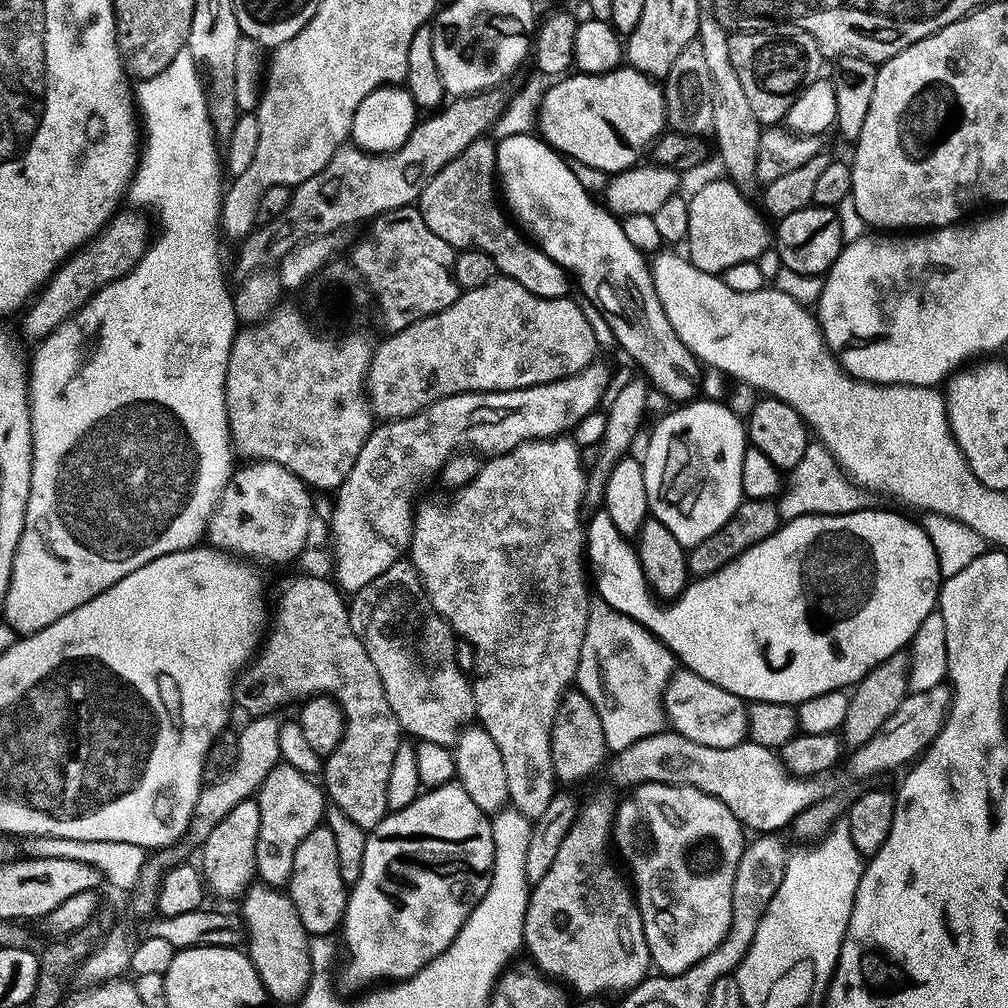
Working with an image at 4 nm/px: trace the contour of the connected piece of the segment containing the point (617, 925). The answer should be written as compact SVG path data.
M592 796L589 798L588 801L581 803L579 805L577 814L576 814L576 821L572 823L570 826L570 830L566 834L566 838L562 838L562 846L558 846L558 854L554 858L553 864L550 866L550 870L546 870L546 878L542 878L537 882L537 884L531 885L529 894L528 894L528 905L526 906L526 918L524 919L524 943L522 945L523 951L526 953L528 951L527 959L531 961L531 963L535 964L537 968L540 969L541 972L544 973L545 976L559 982L565 989L571 990L573 988L574 991L577 992L580 998L600 998L603 997L605 994L603 992L620 992L619 994L627 993L629 990L637 988L638 985L646 979L649 975L650 969L653 967L652 963L652 955L650 954L650 950L648 949L648 943L646 942L646 934L644 933L644 927L642 926L642 914L640 913L640 906L636 902L636 898L634 895L634 888L633 885L630 883L629 877L625 875L623 871L622 873L616 869L616 864L612 861L612 856L608 853L608 844L610 848L610 841L613 839L614 836L614 821L616 819L616 805L617 801L615 799L611 800L608 796Z

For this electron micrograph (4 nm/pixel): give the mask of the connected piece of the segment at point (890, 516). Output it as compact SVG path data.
M869 506L859 512L847 512L841 516L803 516L781 523L778 531L770 534L770 538L750 546L750 550L738 554L734 562L722 566L722 570L693 579L684 589L684 593L671 602L661 602L654 595L652 587L642 574L635 547L621 536L610 514L604 510L593 512L596 513L593 514L592 521L587 521L586 524L586 560L590 565L595 595L614 610L634 618L634 622L654 633L685 669L701 675L707 681L720 686L722 690L730 690L730 694L738 694L745 702L782 702L799 706L806 698L814 698L818 694L851 689L867 672L874 670L874 666L890 658L890 654L907 649L911 645L918 626L922 626L922 622L937 607L940 599L942 577L938 558L923 527L917 521L915 524L896 512L879 512L875 506Z

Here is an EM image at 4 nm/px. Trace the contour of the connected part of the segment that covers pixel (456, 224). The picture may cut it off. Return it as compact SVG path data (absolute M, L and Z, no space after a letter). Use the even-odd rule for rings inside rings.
M481 138L470 142L458 158L446 162L446 166L442 166L442 170L438 170L422 190L418 201L422 218L426 218L426 226L430 226L430 230L434 230L434 234L452 248L473 248L490 254L496 263L497 273L526 286L530 294L538 294L542 298L568 296L569 273L561 265L552 263L531 239L523 240L521 229L508 216L509 221L504 217L506 212L498 199L495 150L492 140Z

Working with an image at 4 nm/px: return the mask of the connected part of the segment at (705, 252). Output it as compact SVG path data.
M728 178L724 180L712 180L708 186L711 192L696 191L693 196L690 196L689 201L690 213L688 214L688 228L686 239L684 241L685 247L688 246L686 256L692 265L696 268L721 275L732 266L738 263L750 262L759 259L772 244L772 232L767 228L765 222L762 220L763 215L746 200L743 192L736 184Z

